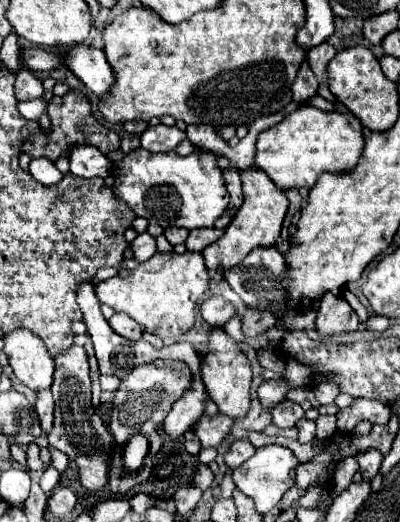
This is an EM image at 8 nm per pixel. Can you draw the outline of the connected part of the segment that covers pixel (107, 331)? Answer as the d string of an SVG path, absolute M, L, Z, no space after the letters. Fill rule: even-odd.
M86 283L78 289L78 305L84 313L84 323L88 327L88 333L92 337L92 343L94 343L94 351L96 351L96 359L98 359L98 367L100 367L100 373L102 375L114 375L118 379L126 377L126 373L130 373L130 369L134 369L134 365L142 365L146 361L154 361L154 359L170 359L174 357L172 351L176 351L176 359L182 359L184 363L188 363L188 367L192 369L194 375L198 375L200 371L200 361L198 361L198 355L194 351L194 347L186 341L178 341L178 343L172 343L172 345L164 345L162 349L156 349L154 345L150 345L148 341L144 339L138 339L138 341L128 341L124 337L120 337L112 327L110 323L104 319L102 311L100 311L100 303L98 303L98 297L94 295L94 287L92 283Z

